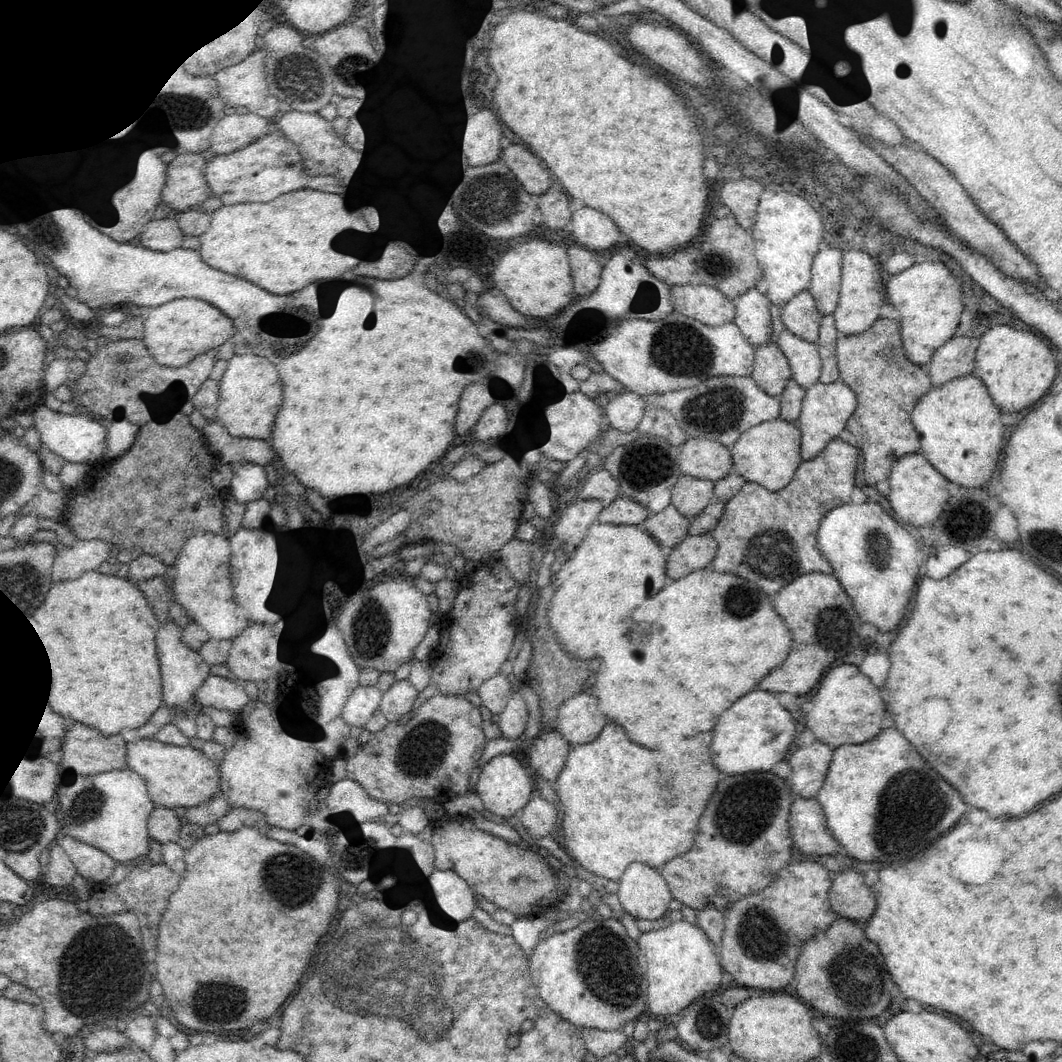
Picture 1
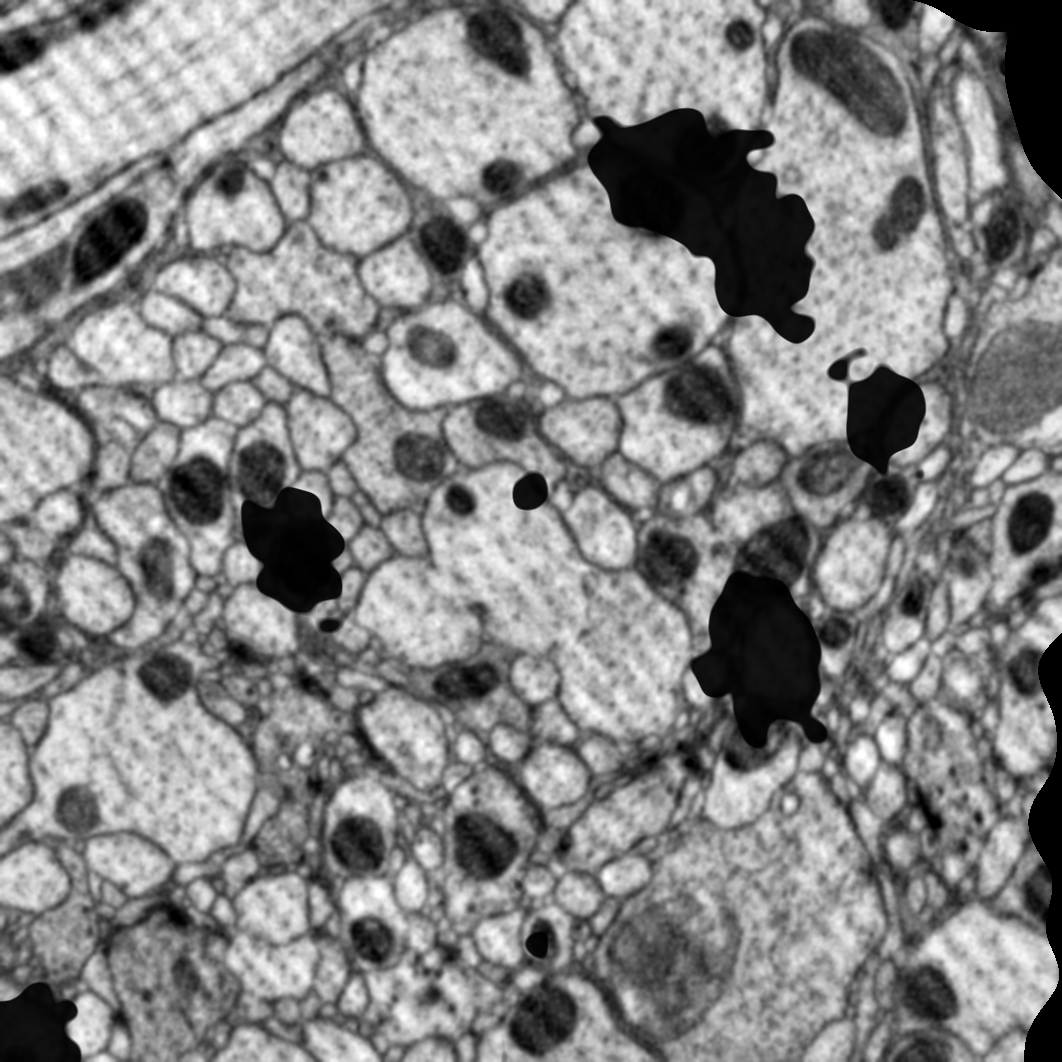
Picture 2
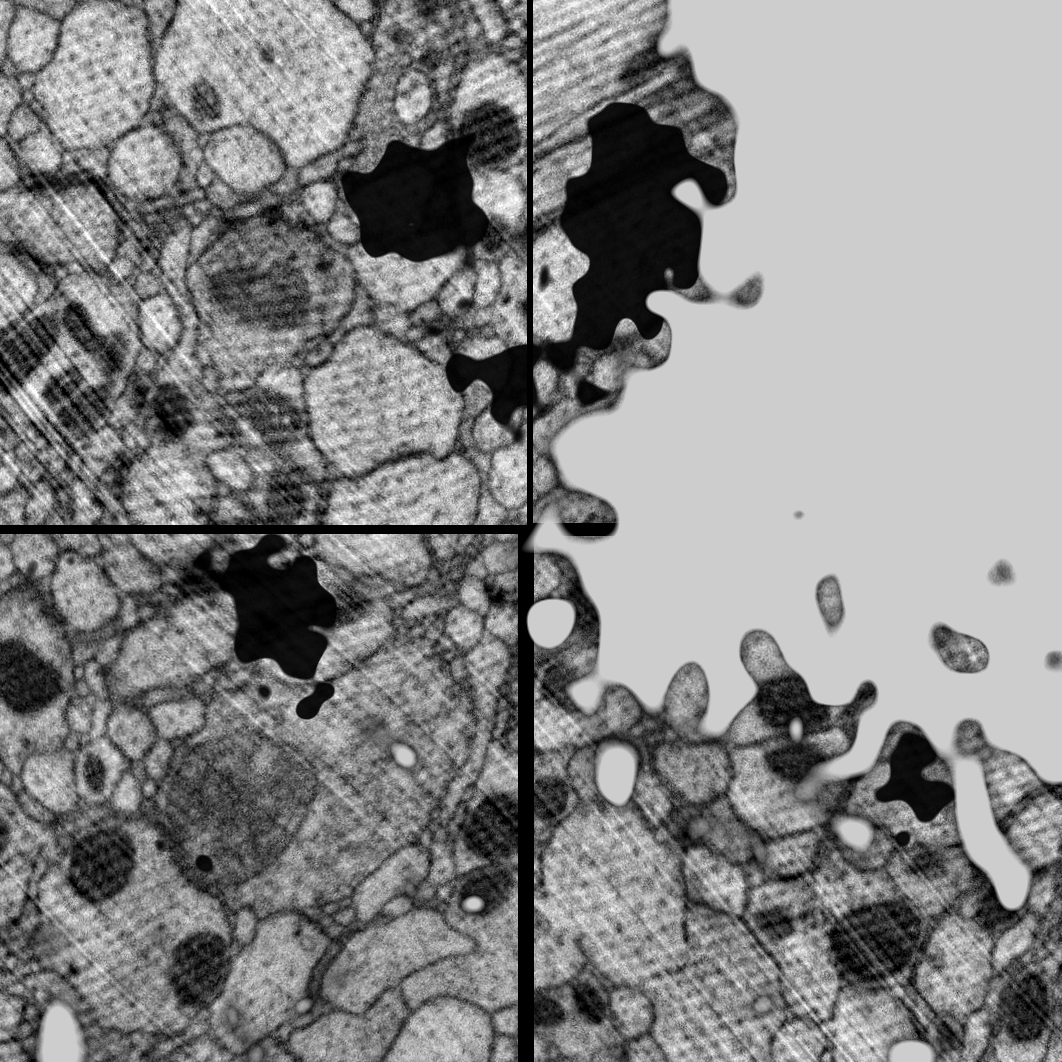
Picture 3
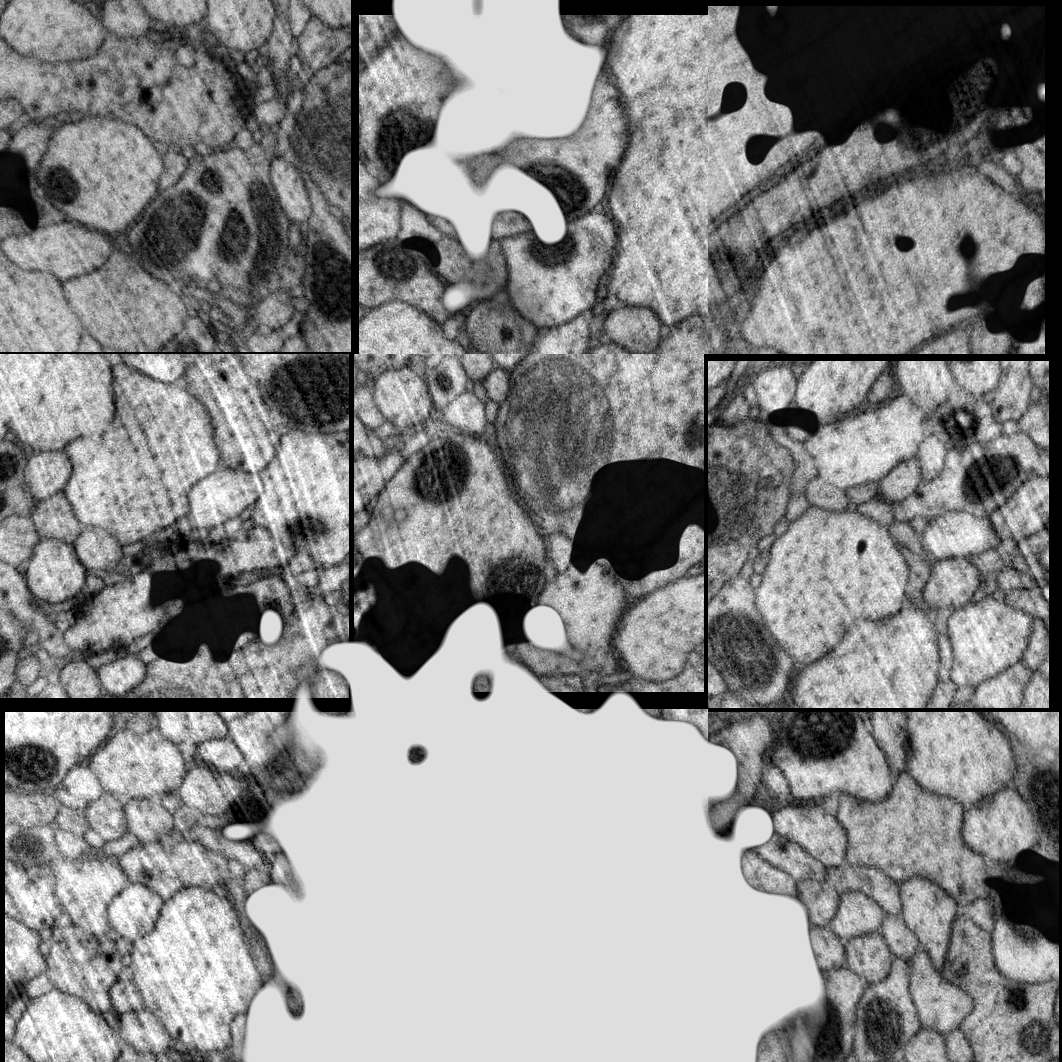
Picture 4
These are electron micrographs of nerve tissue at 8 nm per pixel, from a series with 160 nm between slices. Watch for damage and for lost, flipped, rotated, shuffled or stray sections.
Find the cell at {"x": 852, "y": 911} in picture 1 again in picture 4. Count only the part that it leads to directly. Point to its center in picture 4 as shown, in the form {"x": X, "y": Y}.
{"x": 635, "y": 330}

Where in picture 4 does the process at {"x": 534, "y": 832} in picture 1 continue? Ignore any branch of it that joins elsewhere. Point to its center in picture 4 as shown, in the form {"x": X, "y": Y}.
{"x": 97, "y": 551}

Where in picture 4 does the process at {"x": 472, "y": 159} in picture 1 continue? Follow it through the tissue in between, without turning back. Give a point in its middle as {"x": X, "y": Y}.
{"x": 188, "y": 721}

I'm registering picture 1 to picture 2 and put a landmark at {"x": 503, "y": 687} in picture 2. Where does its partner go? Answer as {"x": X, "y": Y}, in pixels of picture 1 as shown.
{"x": 563, "y": 692}

